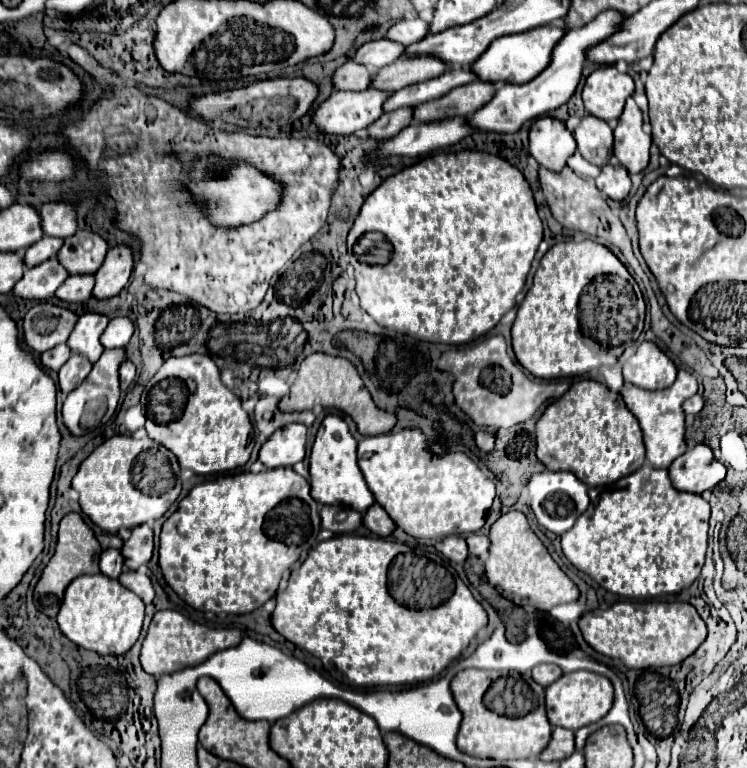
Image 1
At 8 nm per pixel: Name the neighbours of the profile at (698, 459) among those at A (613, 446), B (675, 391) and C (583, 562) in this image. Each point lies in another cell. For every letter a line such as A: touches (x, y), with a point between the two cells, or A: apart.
A: apart
B: touches (675, 459)
C: touches (678, 489)

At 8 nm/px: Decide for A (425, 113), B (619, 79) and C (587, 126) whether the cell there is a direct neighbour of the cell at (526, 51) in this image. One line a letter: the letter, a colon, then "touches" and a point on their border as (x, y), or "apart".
A: touches (487, 82)
B: apart
C: apart

